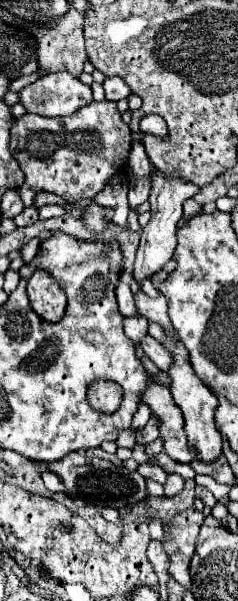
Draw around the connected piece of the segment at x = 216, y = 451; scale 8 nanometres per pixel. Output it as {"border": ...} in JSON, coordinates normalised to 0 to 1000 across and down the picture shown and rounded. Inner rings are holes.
{"border":[[[689,552],[689,559],[697,559],[697,562],[681,566],[681,576],[689,576],[689,579],[714,586],[714,592],[723,592],[723,606],[714,606],[706,619],[697,619],[706,629],[714,629],[714,652],[723,652],[731,669],[748,672],[748,679],[756,679],[765,689],[773,689],[773,699],[782,699],[773,715],[782,715],[782,722],[790,722],[790,739],[798,739],[798,745],[824,749],[832,762],[840,762],[849,769],[891,769],[891,765],[908,765],[908,762],[933,755],[933,725],[924,725],[924,719],[916,719],[908,709],[899,709],[899,686],[908,686],[916,666],[908,666],[908,659],[849,639],[849,632],[815,622],[782,576],[773,576],[748,562],[731,562],[723,556],[706,556],[706,552]]]}

